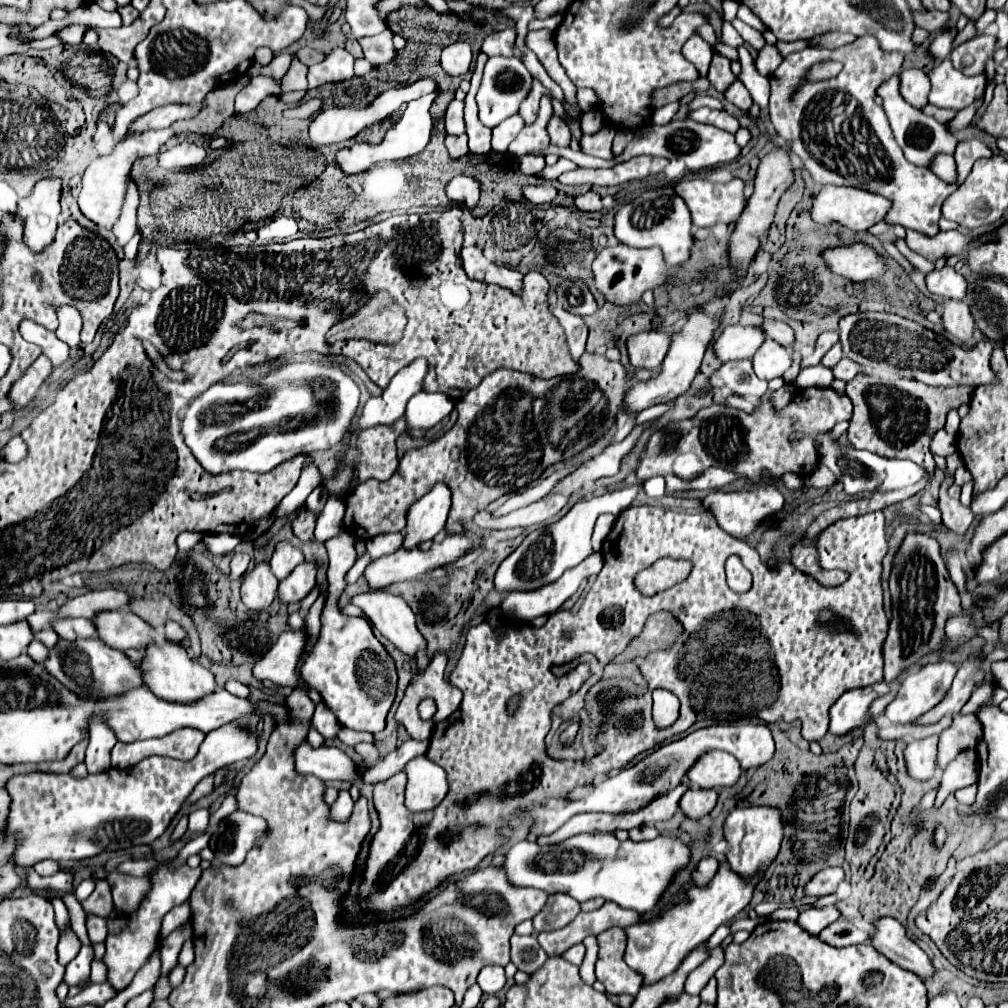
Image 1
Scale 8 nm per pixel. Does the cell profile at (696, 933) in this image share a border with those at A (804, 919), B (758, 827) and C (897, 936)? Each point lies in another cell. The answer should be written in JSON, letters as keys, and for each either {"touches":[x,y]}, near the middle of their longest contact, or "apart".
{"A":"apart","B":{"touches":[739,874]},"C":"apart"}

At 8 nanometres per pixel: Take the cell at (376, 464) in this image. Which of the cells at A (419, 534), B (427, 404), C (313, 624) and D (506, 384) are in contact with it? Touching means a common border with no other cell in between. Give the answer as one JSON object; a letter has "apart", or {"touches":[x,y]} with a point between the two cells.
{"A":"apart","B":{"touches":[406,424]},"C":"apart","D":{"touches":[380,479]}}

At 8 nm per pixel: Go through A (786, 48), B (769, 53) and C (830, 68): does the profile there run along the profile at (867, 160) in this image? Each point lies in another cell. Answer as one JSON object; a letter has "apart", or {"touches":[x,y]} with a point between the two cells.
{"A":{"touches":[798,51]},"B":{"touches":[777,67]},"C":{"touches":[820,64]}}

